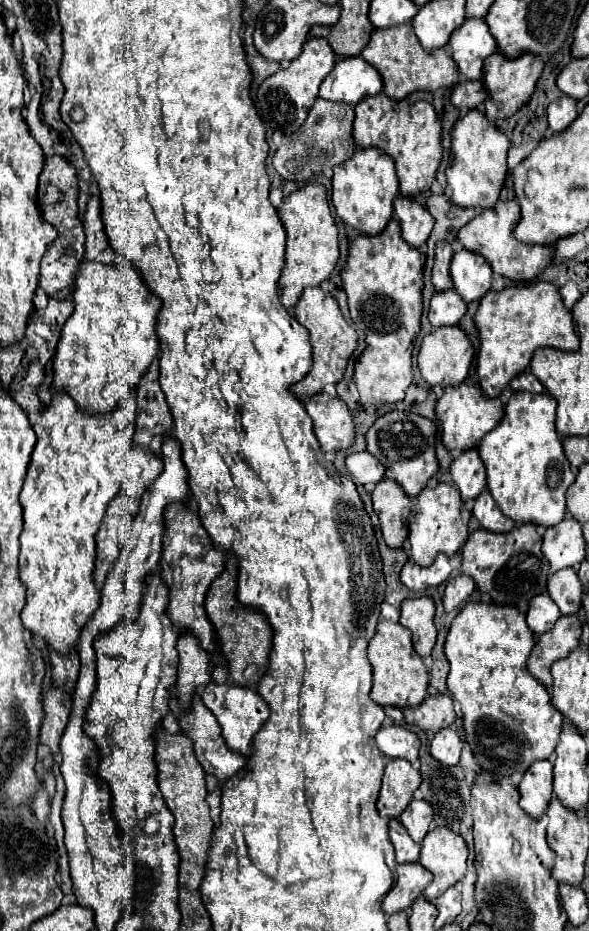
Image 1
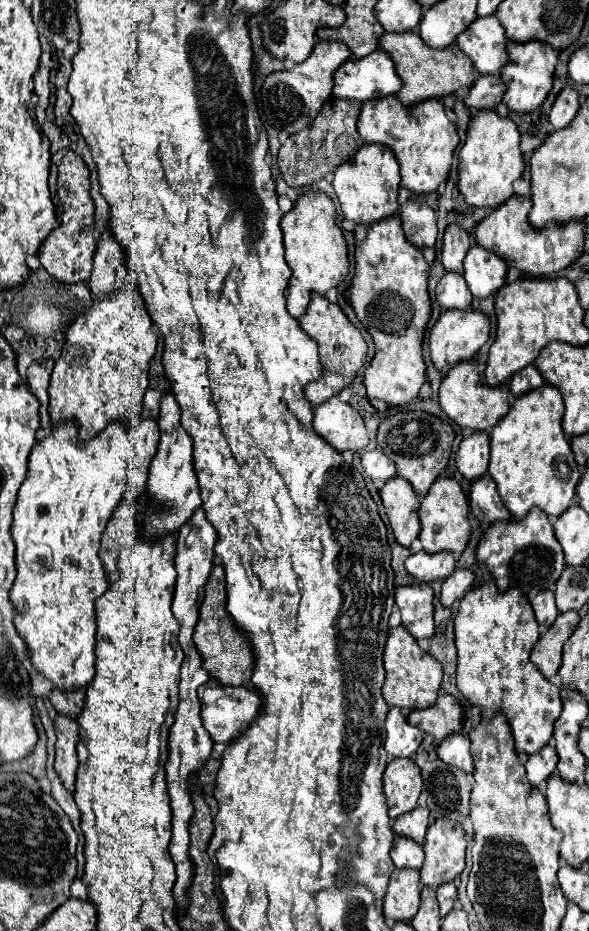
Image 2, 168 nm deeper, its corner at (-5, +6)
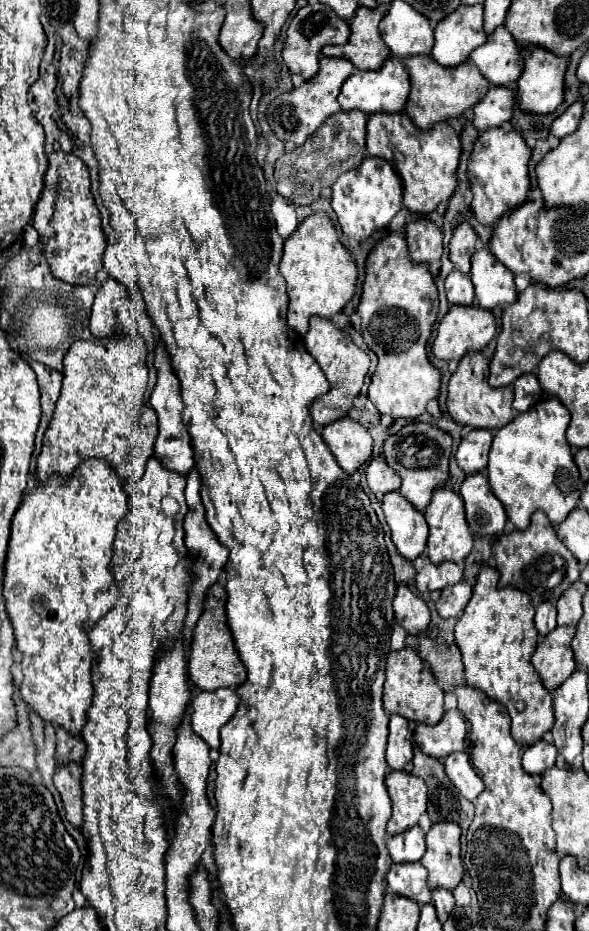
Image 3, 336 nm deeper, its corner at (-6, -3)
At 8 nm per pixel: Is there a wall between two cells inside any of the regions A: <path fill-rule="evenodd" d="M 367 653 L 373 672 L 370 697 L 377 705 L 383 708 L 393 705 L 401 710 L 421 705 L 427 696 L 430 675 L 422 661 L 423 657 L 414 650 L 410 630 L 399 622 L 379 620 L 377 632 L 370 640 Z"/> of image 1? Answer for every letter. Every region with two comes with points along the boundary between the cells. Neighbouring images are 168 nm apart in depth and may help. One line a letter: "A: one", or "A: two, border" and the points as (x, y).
A: one

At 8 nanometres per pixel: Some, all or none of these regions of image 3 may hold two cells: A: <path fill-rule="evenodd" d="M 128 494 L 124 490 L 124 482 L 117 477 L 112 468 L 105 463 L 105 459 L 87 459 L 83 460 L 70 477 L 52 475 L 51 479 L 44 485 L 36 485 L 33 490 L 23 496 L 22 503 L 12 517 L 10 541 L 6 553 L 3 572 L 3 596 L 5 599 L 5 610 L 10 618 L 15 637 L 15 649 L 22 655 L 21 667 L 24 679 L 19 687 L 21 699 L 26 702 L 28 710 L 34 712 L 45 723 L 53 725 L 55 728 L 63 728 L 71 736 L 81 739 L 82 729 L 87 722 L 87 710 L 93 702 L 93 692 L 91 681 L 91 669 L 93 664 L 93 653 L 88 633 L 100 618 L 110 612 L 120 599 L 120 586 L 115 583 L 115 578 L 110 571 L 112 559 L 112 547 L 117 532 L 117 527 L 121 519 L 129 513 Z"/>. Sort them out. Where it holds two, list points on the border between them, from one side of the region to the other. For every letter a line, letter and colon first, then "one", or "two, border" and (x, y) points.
A: one

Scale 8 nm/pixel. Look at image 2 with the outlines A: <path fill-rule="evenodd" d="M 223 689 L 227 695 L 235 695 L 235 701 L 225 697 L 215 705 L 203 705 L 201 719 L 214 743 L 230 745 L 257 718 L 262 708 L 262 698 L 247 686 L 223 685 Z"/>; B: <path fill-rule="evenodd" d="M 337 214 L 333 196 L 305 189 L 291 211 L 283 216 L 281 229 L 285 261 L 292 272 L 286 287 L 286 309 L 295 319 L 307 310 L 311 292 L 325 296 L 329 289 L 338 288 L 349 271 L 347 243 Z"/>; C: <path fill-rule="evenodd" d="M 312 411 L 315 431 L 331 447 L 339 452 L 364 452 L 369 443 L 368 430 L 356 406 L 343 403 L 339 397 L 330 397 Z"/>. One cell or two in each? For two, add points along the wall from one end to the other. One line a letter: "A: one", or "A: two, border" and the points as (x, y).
A: one
B: one
C: one

